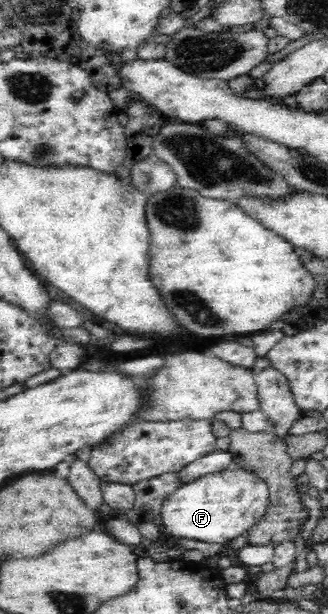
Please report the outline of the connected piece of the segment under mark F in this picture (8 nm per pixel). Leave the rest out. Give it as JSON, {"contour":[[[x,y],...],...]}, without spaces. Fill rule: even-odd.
{"contour":[[[233,466],[182,483],[162,503],[161,520],[166,532],[208,544],[228,544],[264,520],[270,501],[270,487],[256,473]]]}

